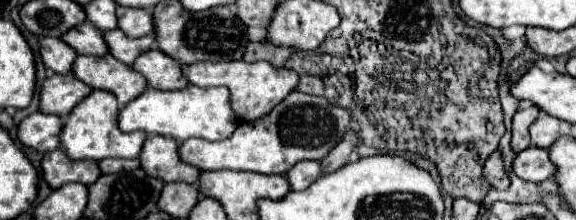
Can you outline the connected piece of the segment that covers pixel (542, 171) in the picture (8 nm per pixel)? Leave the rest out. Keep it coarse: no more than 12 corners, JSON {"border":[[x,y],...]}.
{"border":[[530,146],[518,152],[512,168],[536,184],[554,176],[548,150]]}

